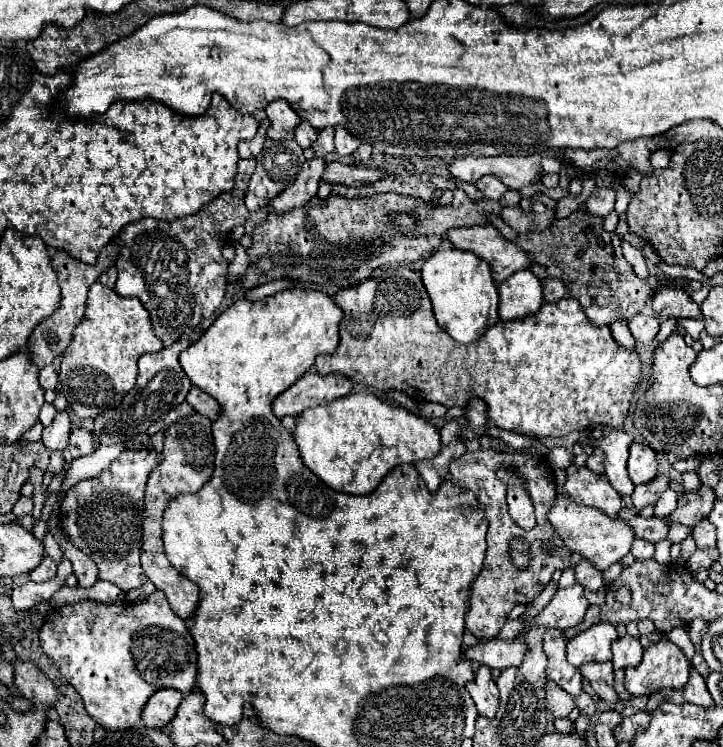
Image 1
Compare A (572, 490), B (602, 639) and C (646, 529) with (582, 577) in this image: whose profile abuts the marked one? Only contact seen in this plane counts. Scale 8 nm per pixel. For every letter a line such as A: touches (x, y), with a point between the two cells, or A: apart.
A: apart
B: apart
C: apart

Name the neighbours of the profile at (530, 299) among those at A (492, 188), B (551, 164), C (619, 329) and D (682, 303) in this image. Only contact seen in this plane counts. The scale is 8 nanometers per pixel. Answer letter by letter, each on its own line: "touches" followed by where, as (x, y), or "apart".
A: apart
B: apart
C: apart
D: apart

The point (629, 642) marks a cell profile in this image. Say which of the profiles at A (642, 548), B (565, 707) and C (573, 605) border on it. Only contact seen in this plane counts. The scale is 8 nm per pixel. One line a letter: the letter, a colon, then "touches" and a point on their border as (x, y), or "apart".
A: apart
B: apart
C: apart

